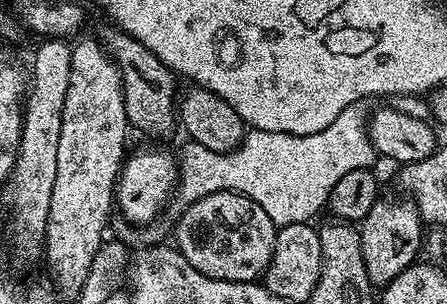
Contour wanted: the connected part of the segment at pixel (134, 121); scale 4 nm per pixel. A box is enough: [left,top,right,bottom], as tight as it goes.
[104,26,178,135]

